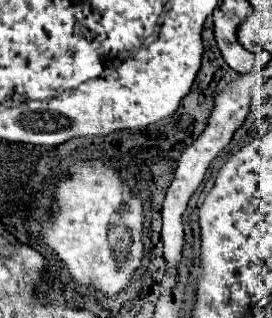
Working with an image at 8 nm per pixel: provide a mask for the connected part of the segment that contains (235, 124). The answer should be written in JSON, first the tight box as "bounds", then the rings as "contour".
{"bounds":[162,76,248,290],"contour":[[[244,76],[238,80],[238,84],[228,84],[226,90],[222,94],[216,96],[216,106],[214,112],[210,116],[210,122],[206,126],[206,130],[198,136],[198,140],[186,148],[180,156],[178,168],[176,168],[176,176],[168,188],[164,206],[162,206],[162,242],[164,242],[164,260],[166,260],[166,276],[162,280],[162,288],[164,290],[174,290],[176,288],[176,278],[178,278],[178,266],[182,260],[182,248],[184,248],[184,226],[182,226],[182,216],[186,212],[186,206],[192,198],[192,194],[198,190],[198,186],[204,180],[204,174],[210,166],[210,162],[220,154],[222,148],[228,146],[228,142],[232,140],[232,134],[236,132],[236,128],[240,128],[240,124],[244,122],[248,114],[248,88],[244,88]]]}

